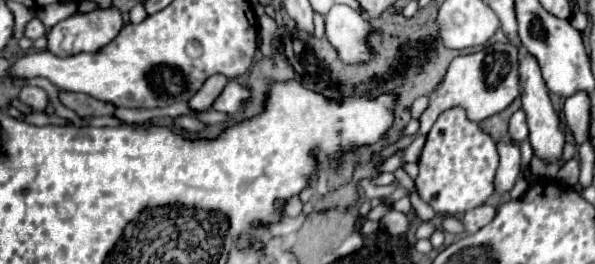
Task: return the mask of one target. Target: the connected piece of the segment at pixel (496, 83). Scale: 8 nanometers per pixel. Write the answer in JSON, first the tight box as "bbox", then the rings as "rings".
{"bbox":[420,43,520,135],"rings":[[[496,43],[488,45],[488,49],[482,49],[472,55],[456,57],[444,81],[438,85],[438,89],[430,95],[430,105],[420,117],[420,133],[426,135],[440,113],[462,107],[466,111],[466,117],[474,123],[480,123],[500,111],[504,111],[516,97],[520,95],[518,87],[518,53],[516,47],[510,43]]]}

